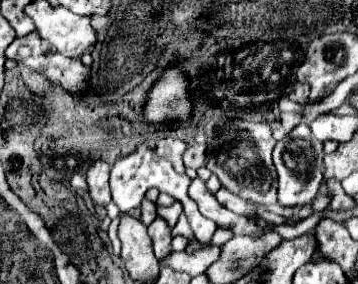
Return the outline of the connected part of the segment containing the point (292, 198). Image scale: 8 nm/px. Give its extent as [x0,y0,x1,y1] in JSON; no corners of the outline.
[273,124,323,206]

